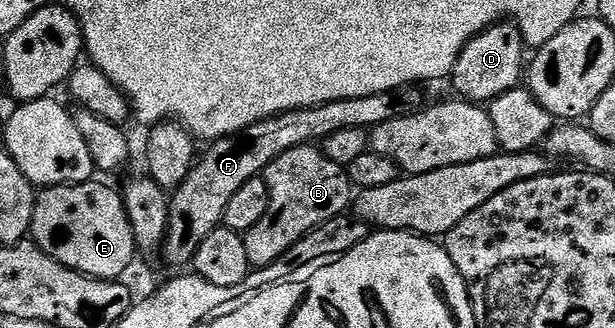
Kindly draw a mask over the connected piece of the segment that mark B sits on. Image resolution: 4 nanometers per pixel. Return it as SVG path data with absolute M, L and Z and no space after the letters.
M316 145L294 147L278 155L278 159L274 159L274 163L264 169L262 176L268 185L266 215L262 215L262 219L249 233L243 234L249 266L274 263L274 259L294 247L298 239L322 223L341 216L347 210L344 209L347 205L349 208L350 182L345 166L331 161L323 148Z

